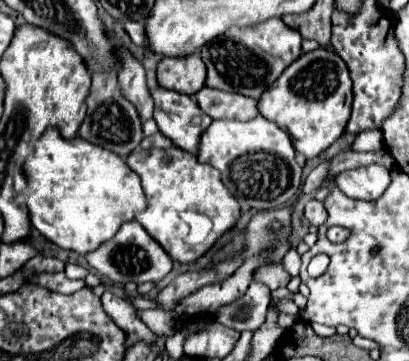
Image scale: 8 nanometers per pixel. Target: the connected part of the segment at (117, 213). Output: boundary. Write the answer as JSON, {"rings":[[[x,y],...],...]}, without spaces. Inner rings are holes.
{"rings":[[[48,127],[38,139],[32,155],[24,161],[24,177],[28,183],[26,207],[32,227],[36,227],[58,247],[76,251],[80,255],[86,255],[88,251],[94,251],[102,241],[112,239],[124,221],[134,219],[136,213],[146,207],[140,177],[126,165],[122,157],[84,139],[78,139],[78,135],[64,139],[56,127]]]}

